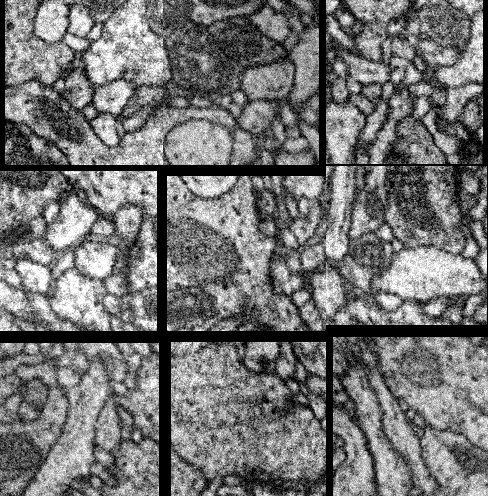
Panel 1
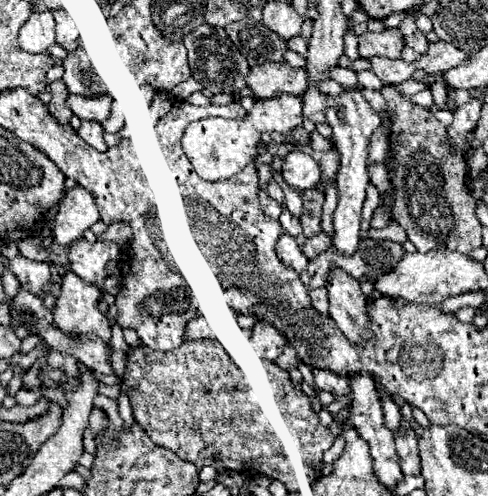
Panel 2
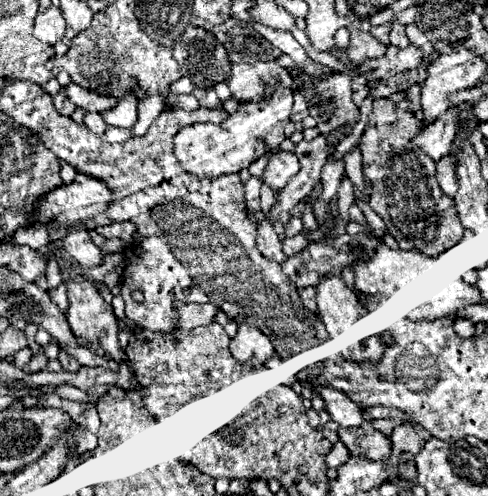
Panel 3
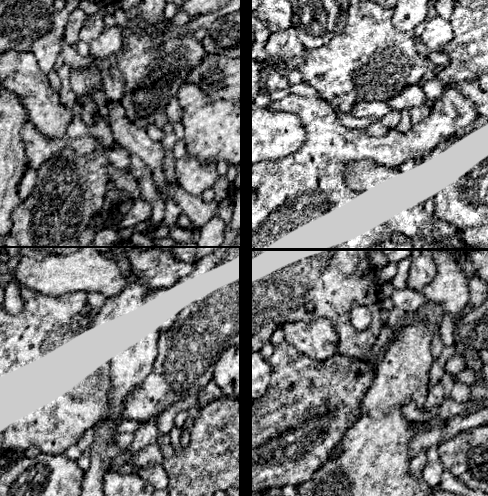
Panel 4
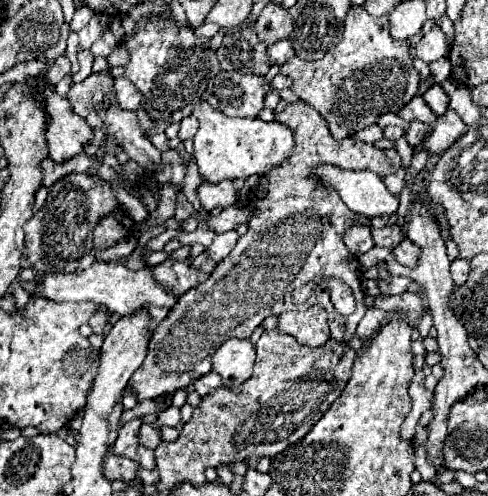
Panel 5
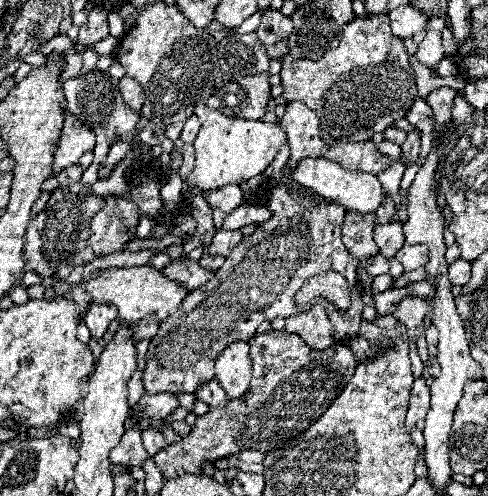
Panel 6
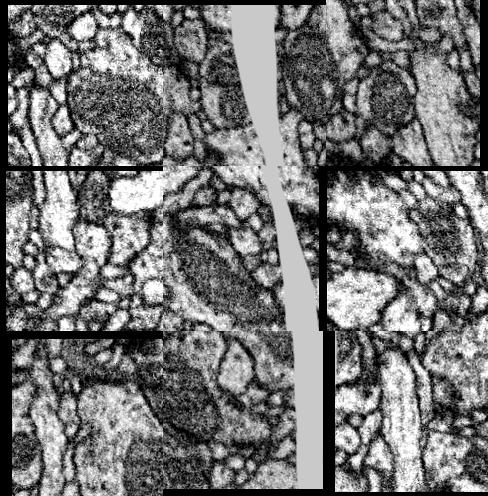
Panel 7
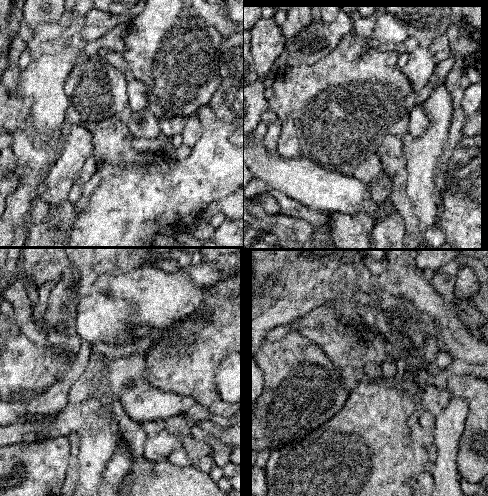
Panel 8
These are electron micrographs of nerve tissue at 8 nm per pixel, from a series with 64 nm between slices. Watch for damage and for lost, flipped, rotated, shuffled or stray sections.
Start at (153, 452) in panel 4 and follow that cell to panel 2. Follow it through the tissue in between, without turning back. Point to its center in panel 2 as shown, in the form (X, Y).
(365, 417)

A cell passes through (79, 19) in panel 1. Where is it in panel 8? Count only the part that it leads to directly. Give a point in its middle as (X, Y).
(388, 31)

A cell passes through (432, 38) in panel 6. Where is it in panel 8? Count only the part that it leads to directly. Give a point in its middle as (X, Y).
(420, 68)

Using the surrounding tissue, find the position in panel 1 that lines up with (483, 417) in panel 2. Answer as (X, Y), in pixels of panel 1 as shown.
(484, 426)

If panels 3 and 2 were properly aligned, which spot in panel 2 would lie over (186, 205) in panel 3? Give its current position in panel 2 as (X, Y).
(198, 202)

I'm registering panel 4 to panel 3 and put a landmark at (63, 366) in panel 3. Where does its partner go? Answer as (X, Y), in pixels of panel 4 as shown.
(440, 393)

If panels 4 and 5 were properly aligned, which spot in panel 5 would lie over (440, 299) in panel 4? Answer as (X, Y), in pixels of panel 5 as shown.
(422, 278)

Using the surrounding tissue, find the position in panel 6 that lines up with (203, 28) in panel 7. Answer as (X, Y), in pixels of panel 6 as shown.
(261, 21)

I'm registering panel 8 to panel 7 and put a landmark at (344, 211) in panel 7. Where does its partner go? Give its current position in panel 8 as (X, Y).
(153, 205)

